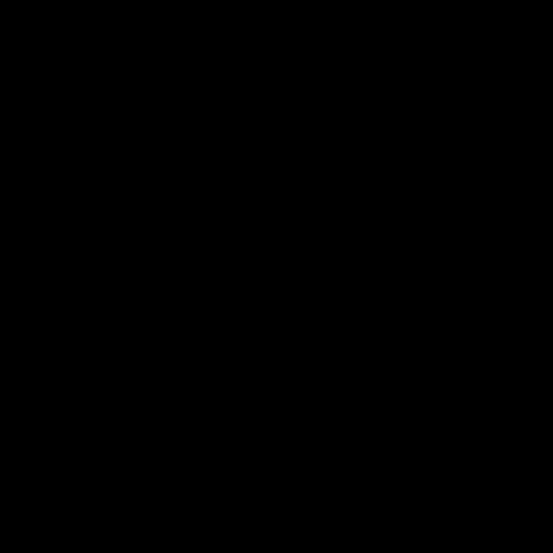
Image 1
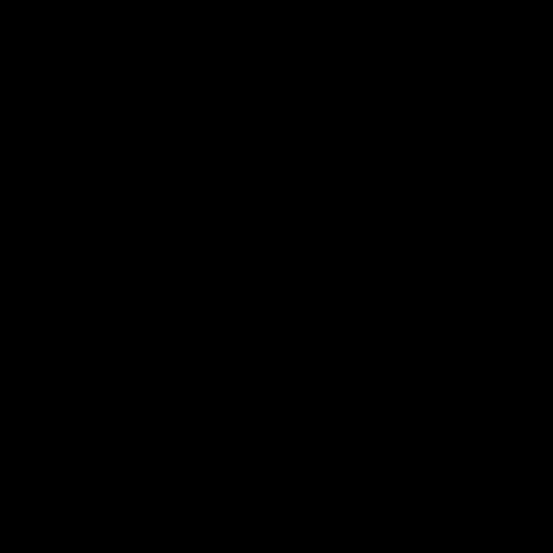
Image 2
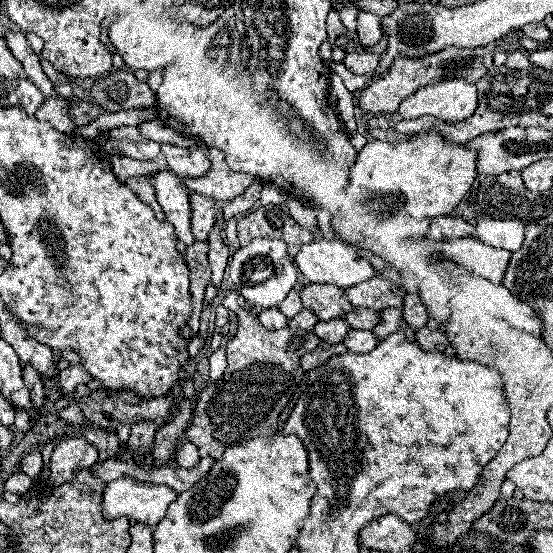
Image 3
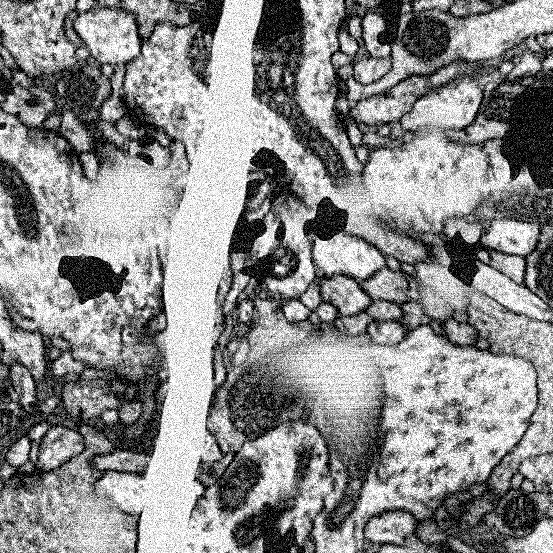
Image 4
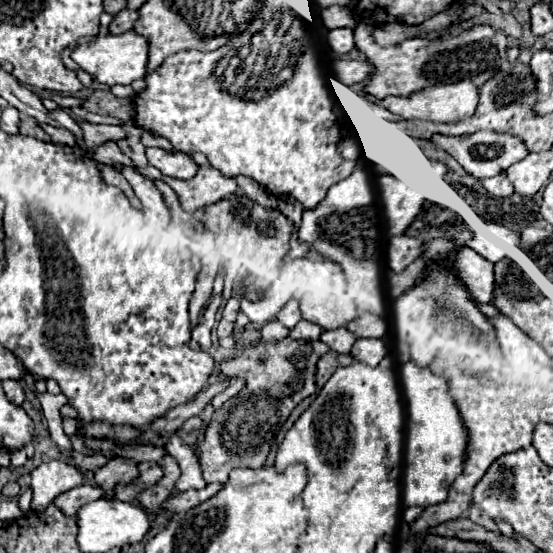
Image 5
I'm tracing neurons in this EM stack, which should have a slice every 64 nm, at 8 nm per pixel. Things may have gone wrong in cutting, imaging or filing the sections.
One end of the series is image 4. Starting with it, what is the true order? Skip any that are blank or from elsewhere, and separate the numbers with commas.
4, 3, 5

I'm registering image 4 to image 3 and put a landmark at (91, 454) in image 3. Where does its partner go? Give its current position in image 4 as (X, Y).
(75, 445)

